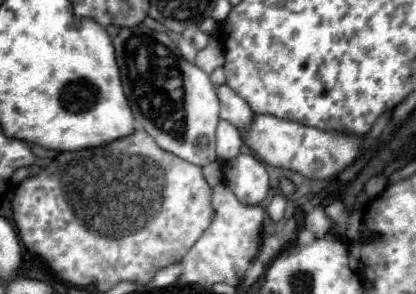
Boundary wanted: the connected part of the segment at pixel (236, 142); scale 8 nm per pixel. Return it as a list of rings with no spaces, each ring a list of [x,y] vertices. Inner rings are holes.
[[[219,121],[217,127],[217,157],[219,161],[229,161],[241,153],[243,139],[237,127],[233,127],[229,121]]]

